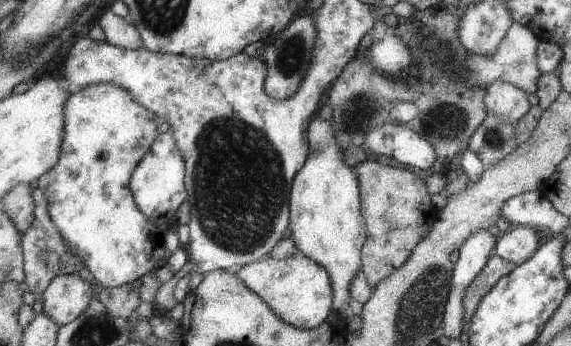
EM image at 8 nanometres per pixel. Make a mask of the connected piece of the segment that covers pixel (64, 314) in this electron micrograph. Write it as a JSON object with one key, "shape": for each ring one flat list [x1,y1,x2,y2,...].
{"shape":[[77,274,53,278,39,297,43,300,42,313,58,326,73,321,90,303,95,286]]}

